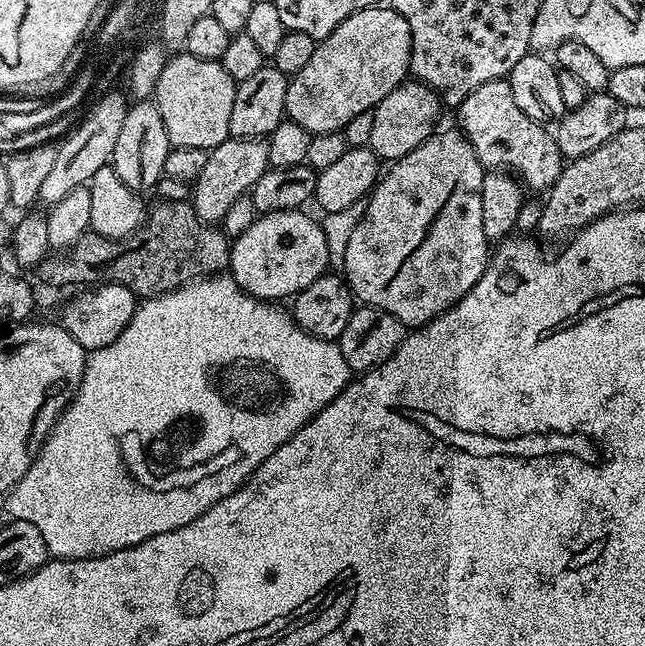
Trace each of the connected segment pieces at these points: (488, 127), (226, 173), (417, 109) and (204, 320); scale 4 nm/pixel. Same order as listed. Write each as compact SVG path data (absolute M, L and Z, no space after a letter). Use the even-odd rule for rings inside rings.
M507 78L482 82L482 86L478 86L478 90L470 90L470 94L466 94L466 98L458 105L455 112L456 120L460 123L457 124L459 131L463 132L464 137L470 142L478 162L485 170L511 170L525 189L533 188L536 192L541 191L540 193L551 188L558 178L558 174L563 170L566 161L560 155L555 135L539 120L522 114L513 92L510 91L510 82Z
M229 138L222 141L217 148L211 149L206 158L206 166L202 166L202 174L198 174L198 178L194 181L194 187L191 189L190 203L201 222L213 226L219 225L224 219L226 210L230 210L230 206L234 206L234 202L238 202L238 198L251 193L258 178L262 178L262 174L268 171L269 167L268 141L264 138L251 140Z
M415 78L405 79L403 84L390 90L390 94L386 94L386 98L382 98L382 102L378 102L372 109L374 127L370 129L370 142L367 147L371 148L381 161L401 160L403 156L410 154L410 150L422 146L422 142L426 142L426 138L437 131L440 108L442 109L442 101L435 90Z
M213 274L207 278L192 281L191 284L183 284L180 288L175 288L172 292L163 292L161 296L150 296L141 299L136 305L136 313L130 318L130 322L126 326L126 330L122 330L122 334L118 334L118 338L114 338L114 342L110 342L110 346L102 346L95 349L87 357L84 366L84 377L80 383L80 388L76 391L72 401L68 403L64 413L53 426L52 431L48 433L47 440L40 445L40 450L36 454L36 459L32 461L30 470L26 470L23 478L14 485L12 491L7 493L8 500L8 516L13 520L21 520L22 522L30 522L33 526L38 526L38 530L42 530L42 538L48 547L49 557L57 560L81 560L82 558L90 558L91 556L105 556L111 552L118 550L126 550L130 546L138 546L138 542L146 542L146 538L154 538L154 534L166 534L170 530L178 530L182 526L186 526L190 522L194 522L194 518L201 516L206 510L210 510L210 506L214 506L214 502L218 502L222 498L226 498L230 494L234 494L234 490L238 490L248 481L250 469L262 466L262 462L266 462L266 458L270 458L270 454L274 454L274 450L278 450L278 446L285 444L298 429L306 422L310 422L316 415L321 412L324 407L330 402L334 402L334 398L345 388L346 385L353 379L354 373L348 367L346 358L342 358L342 350L339 343L335 340L323 340L317 336L312 336L306 330L302 330L293 320L291 311L284 312L279 303L269 302L266 300L256 300L250 294L246 294L238 285L232 281L231 275L228 274ZM176 416L196 416L196 420L200 420L200 432L196 432L196 436L192 436L192 440L184 440L184 436L176 436L176 440L172 440L172 448L164 448L164 440L160 440L160 445L156 448L160 450L160 456L156 456L156 448L151 448L148 444L148 432L152 432L152 428L148 428L148 424L156 424L156 432L164 432L164 424L172 424L172 420L176 420ZM156 460L162 460L162 466L157 466Z

